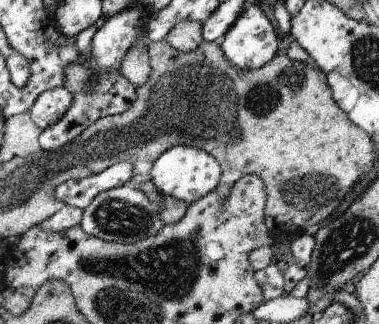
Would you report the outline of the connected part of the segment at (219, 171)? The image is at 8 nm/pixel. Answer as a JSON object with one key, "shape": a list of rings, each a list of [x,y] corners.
{"shape":[[[176,145],[154,161],[150,173],[151,182],[157,187],[160,194],[177,198],[189,206],[199,198],[204,198],[205,194],[211,190],[217,189],[223,177],[223,168],[211,154],[201,148]]]}

